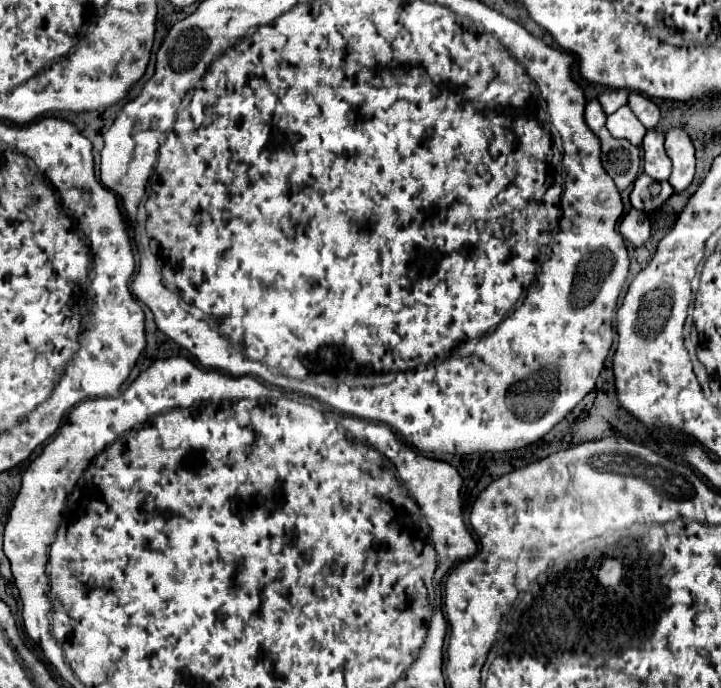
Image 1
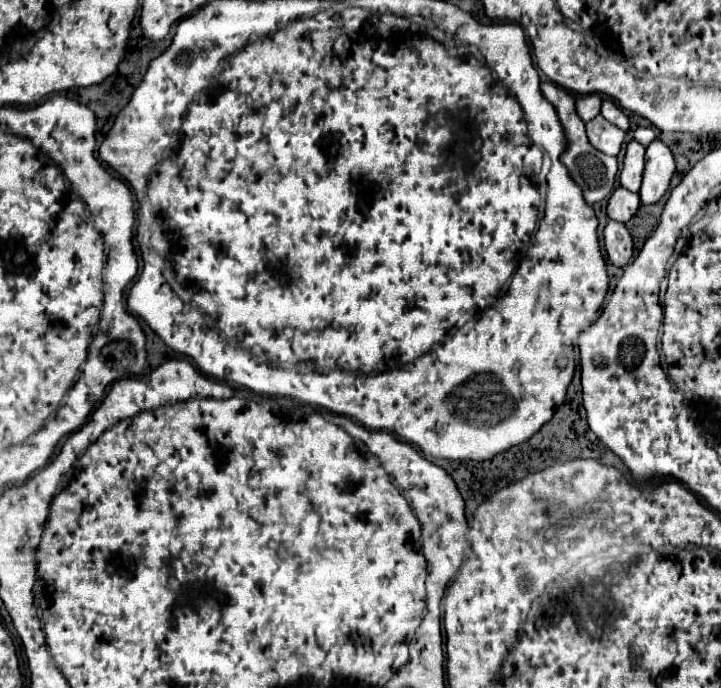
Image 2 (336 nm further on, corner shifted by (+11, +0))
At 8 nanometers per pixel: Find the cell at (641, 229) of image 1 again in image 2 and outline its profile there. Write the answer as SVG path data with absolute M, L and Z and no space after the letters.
M608 221L608 225L604 227L604 249L606 249L608 261L614 267L624 267L630 261L634 245L624 223Z

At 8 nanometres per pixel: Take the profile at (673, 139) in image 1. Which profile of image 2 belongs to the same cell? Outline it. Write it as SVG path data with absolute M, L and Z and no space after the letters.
M654 139L646 147L646 165L644 165L644 175L642 175L642 187L638 191L642 205L656 203L668 191L674 169L676 169L676 163L674 163L670 149L660 139Z

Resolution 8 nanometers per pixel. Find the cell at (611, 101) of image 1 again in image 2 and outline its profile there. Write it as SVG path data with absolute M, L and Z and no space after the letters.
M582 95L576 99L576 113L582 121L590 121L600 113L600 105L602 105L602 97L600 95Z

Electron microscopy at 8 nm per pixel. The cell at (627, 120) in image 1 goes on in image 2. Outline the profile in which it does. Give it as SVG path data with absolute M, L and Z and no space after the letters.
M598 115L586 123L586 135L594 149L606 155L618 155L626 133L622 129L616 129L612 123L604 121L604 117Z

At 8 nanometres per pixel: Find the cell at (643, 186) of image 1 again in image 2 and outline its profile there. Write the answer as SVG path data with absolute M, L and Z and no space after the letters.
M618 187L608 201L608 219L626 223L638 211L638 207L640 207L638 193L632 193L628 189Z

